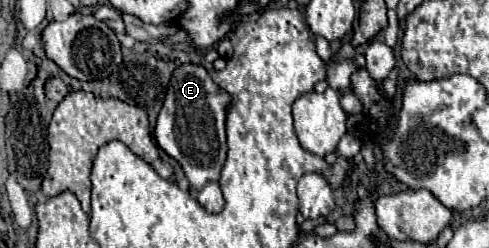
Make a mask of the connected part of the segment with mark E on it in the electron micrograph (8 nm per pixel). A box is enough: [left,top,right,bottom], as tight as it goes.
[153,64,231,190]

